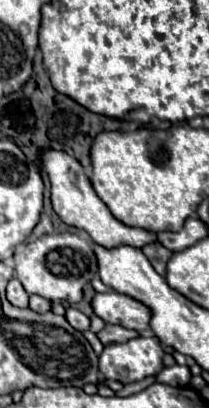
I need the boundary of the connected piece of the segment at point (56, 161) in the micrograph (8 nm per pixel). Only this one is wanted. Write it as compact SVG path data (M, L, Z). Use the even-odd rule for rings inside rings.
M39 149L39 161L41 161L41 169L49 175L51 181L51 203L55 213L59 215L59 219L67 225L73 225L77 229L83 229L89 233L91 241L105 247L105 249L115 249L115 247L145 247L149 243L157 243L157 235L145 229L135 229L135 227L127 227L121 221L117 221L111 211L107 209L107 205L95 195L91 181L85 175L83 165L67 155L65 151L55 151L55 149Z

